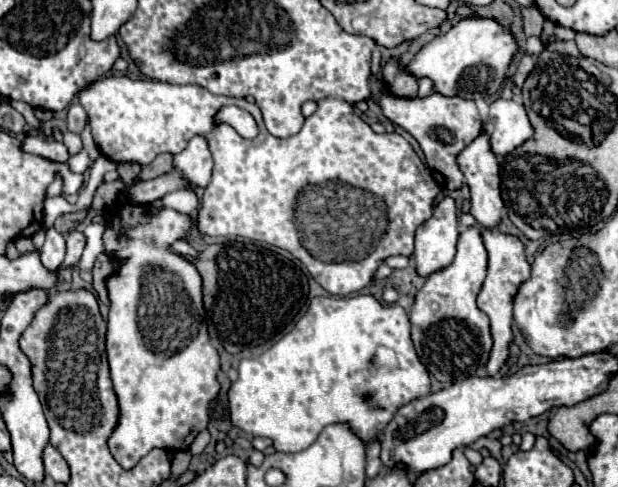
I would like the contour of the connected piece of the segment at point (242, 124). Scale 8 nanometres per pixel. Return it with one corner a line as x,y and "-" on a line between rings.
225,106
223,110
219,110
217,122
231,124
243,138
255,138
259,132
255,118
247,110
241,110
237,106

